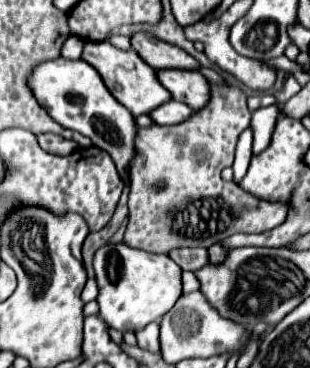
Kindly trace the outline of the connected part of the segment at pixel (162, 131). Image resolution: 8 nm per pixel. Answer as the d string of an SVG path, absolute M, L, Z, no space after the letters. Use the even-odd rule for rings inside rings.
M215 84L211 86L209 104L205 108L195 110L189 120L175 126L149 126L137 130L137 156L133 156L133 164L129 168L131 176L131 194L129 194L129 222L125 228L125 244L145 252L161 252L167 254L173 248L183 246L201 246L209 248L215 242L225 240L237 232L243 234L259 234L267 232L281 222L285 222L289 204L285 202L267 202L257 200L257 196L249 196L239 184L225 182L221 178L221 170L231 166L235 144L239 134L249 126L251 112L247 108L247 96L241 88L231 84ZM165 180L165 190L157 192L155 184Z

